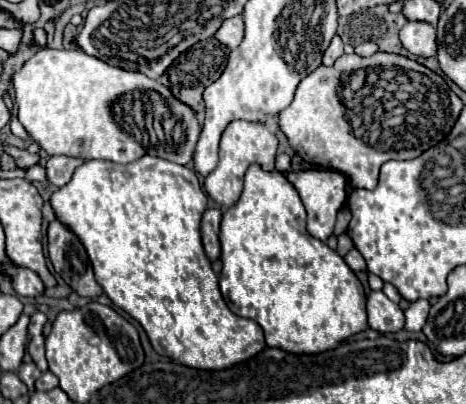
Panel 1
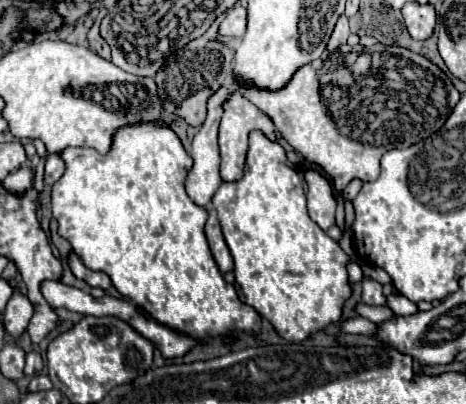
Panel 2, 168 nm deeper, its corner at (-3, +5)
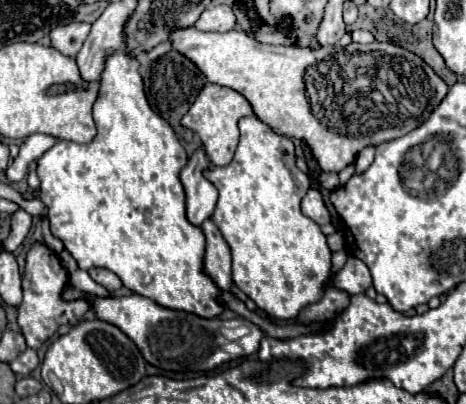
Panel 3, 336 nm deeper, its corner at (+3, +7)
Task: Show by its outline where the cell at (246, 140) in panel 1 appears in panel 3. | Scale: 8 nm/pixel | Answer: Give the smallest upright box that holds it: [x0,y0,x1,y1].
[182,83,254,167]

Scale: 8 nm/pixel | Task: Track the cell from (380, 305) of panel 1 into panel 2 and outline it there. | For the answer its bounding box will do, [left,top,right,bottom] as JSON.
[362,279,386,305]

